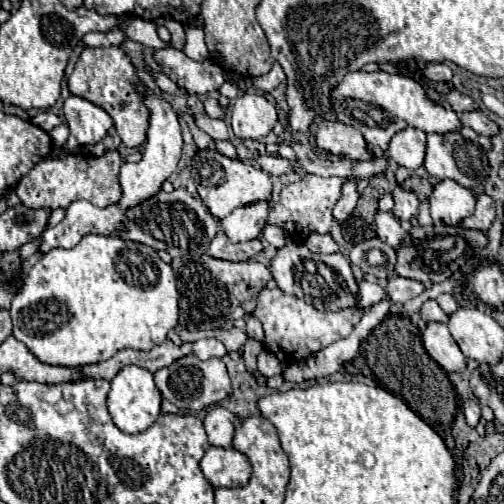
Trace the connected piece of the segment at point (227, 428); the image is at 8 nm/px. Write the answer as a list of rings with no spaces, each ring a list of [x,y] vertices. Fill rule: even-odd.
[[[222,405],[210,407],[208,415],[204,417],[204,429],[208,433],[210,445],[230,447],[232,433],[234,433],[234,421],[236,421],[236,417],[228,409],[224,409]]]

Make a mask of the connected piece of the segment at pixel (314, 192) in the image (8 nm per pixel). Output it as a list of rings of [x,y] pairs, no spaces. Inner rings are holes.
[[[306,175],[302,181],[290,183],[280,193],[280,201],[274,205],[270,213],[270,223],[280,225],[296,241],[304,241],[310,233],[328,233],[332,223],[332,209],[340,197],[340,185],[342,185],[340,177],[318,177],[318,175]]]

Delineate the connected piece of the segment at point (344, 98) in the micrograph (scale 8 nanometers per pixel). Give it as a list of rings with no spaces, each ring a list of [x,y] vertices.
[[[384,71],[346,73],[342,83],[338,83],[332,89],[330,103],[340,123],[352,125],[364,135],[370,151],[370,159],[378,159],[380,155],[384,155],[392,135],[404,129],[406,125],[422,129],[426,133],[448,133],[448,131],[456,131],[462,125],[458,115],[452,109],[444,109],[432,103],[424,95],[424,89],[420,83],[416,83],[410,77],[390,75]]]

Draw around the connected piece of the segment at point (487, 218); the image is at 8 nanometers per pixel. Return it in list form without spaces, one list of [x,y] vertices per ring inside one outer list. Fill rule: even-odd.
[[[480,195],[476,199],[476,211],[472,217],[466,217],[458,227],[464,229],[478,229],[478,231],[488,231],[488,227],[494,221],[494,201],[488,195]]]

